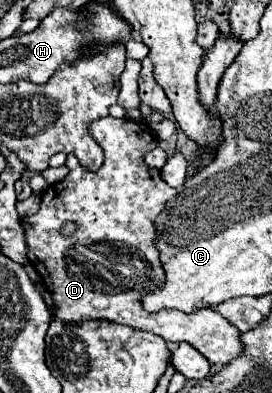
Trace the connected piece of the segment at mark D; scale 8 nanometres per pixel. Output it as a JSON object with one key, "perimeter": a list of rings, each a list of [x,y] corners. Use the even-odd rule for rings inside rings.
{"perimeter":[[[103,117],[89,131],[105,151],[103,167],[91,173],[79,165],[75,155],[69,155],[65,163],[69,175],[49,185],[43,193],[39,213],[21,219],[29,249],[27,257],[49,289],[53,305],[57,305],[53,309],[55,319],[73,323],[89,319],[115,321],[151,331],[169,343],[185,341],[201,351],[211,365],[229,363],[241,353],[243,345],[239,341],[239,329],[221,317],[215,307],[201,307],[197,313],[181,313],[177,309],[145,313],[141,309],[141,297],[165,285],[165,269],[161,269],[161,259],[153,245],[157,239],[153,221],[165,209],[167,201],[177,195],[163,181],[160,170],[147,167],[143,161],[143,155],[155,149],[159,141],[151,135],[149,127],[145,129],[127,117]],[[69,219],[79,223],[79,229],[73,237],[63,237],[61,225]]]}

